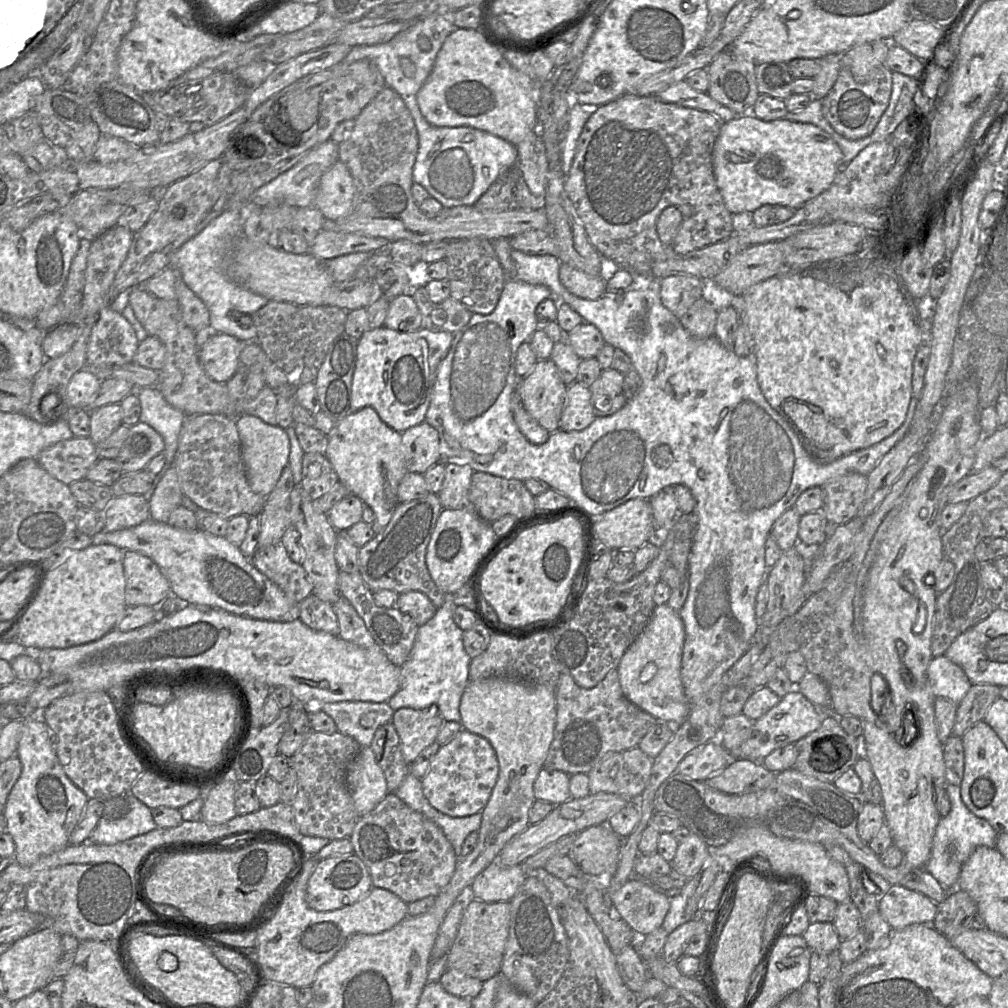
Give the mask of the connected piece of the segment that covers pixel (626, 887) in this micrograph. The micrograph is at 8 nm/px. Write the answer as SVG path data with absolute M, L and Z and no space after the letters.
M634 879L610 891L610 899L621 919L640 937L661 928L670 909L667 896Z

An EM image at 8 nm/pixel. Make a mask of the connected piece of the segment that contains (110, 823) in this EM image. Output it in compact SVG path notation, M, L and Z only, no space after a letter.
M129 790L124 793L127 812L120 818L101 817L89 841L96 844L114 845L157 828L151 809L139 801Z

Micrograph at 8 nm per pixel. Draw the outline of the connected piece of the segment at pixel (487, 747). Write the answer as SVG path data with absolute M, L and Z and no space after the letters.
M462 729L452 741L442 745L433 758L429 771L421 779L423 793L429 803L441 813L451 817L470 816L484 809L498 774L498 759L490 742Z

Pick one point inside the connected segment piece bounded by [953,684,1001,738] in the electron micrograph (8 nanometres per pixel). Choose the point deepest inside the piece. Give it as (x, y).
(973, 707)

